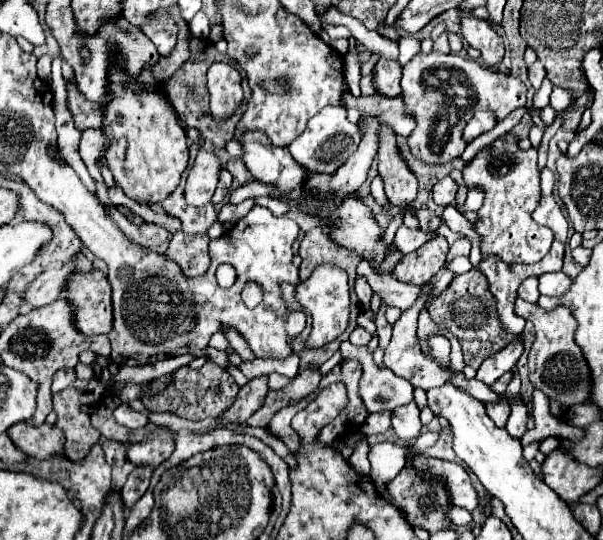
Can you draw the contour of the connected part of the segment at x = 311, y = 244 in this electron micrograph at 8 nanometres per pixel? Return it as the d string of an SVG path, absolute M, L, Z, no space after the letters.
M317 226L305 234L305 238L301 240L299 256L303 258L303 262L299 266L301 280L309 278L311 272L315 270L315 266L319 266L323 262L331 262L331 264L337 264L341 270L347 270L349 280L353 284L357 264L361 262L361 258L353 250L341 248L339 244L333 242L331 230L327 226Z

